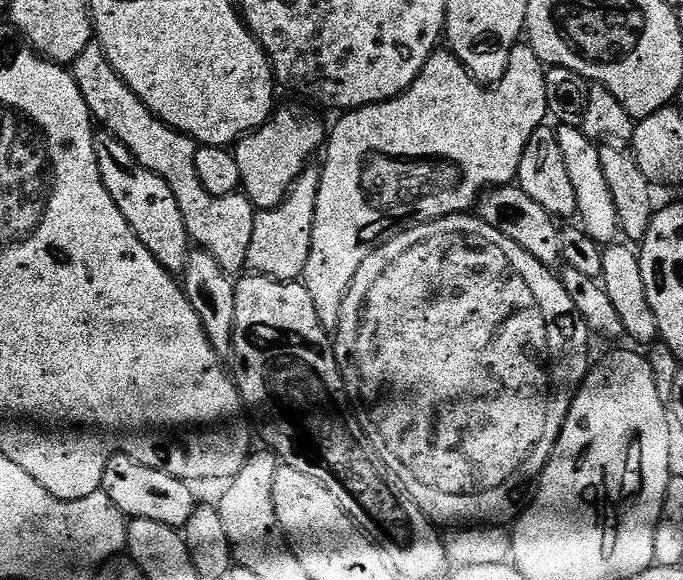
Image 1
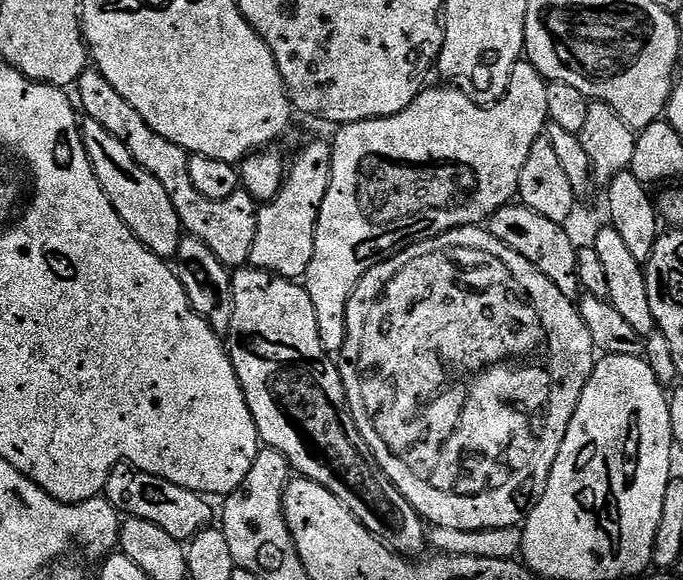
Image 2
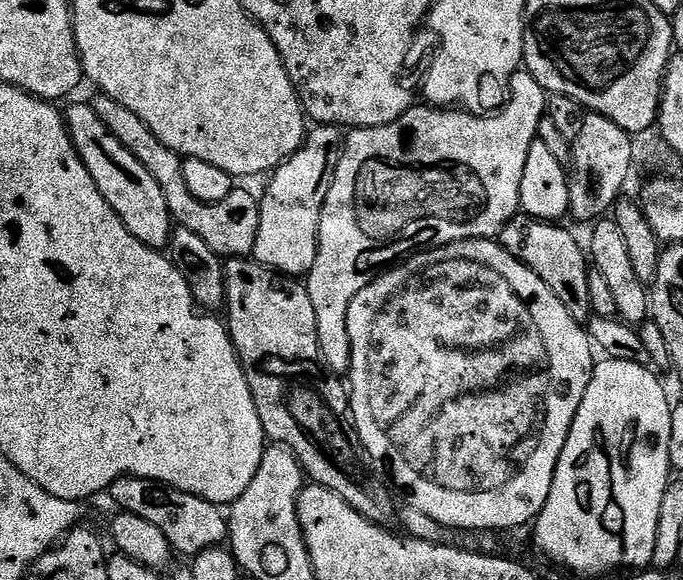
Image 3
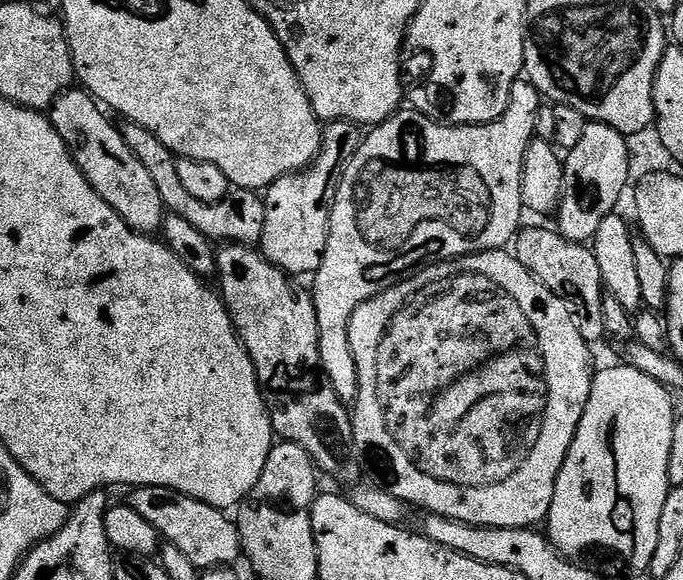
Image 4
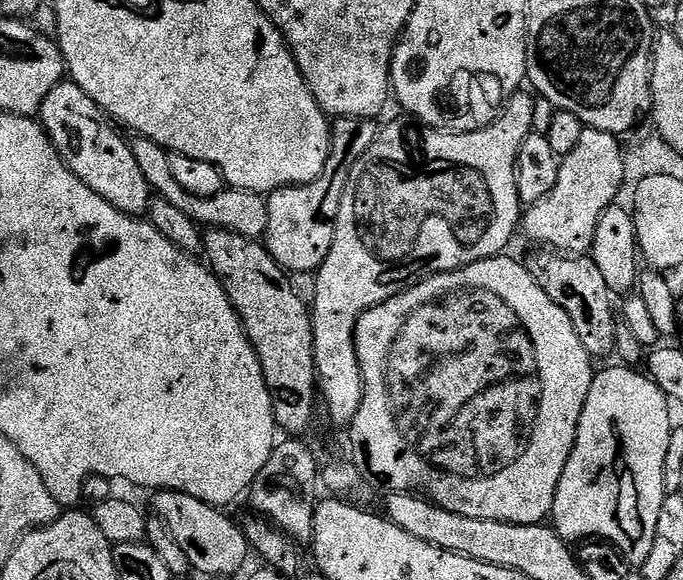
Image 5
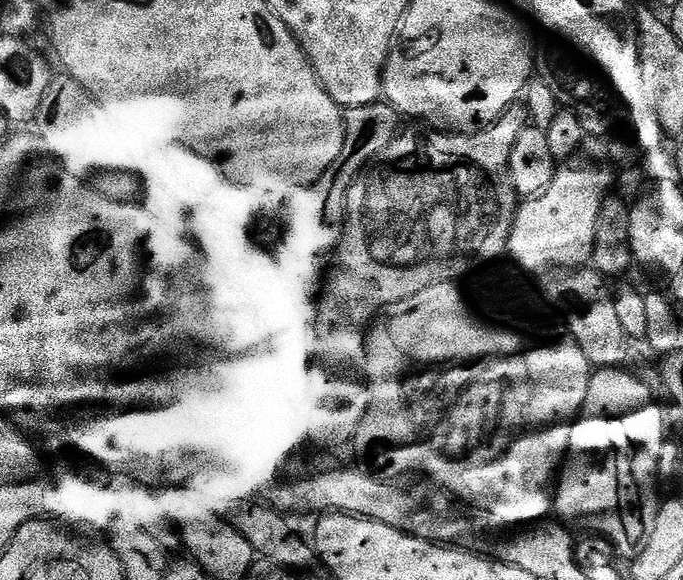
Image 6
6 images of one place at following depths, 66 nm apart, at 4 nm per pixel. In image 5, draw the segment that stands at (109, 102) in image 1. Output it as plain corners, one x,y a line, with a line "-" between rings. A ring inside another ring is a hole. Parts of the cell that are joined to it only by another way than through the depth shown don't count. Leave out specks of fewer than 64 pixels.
136,138
136,141
134,139
131,141
130,147
138,166
142,169
142,174
146,174
146,182
159,199
170,202
170,206
178,206
178,210
182,210
182,214
186,214
197,224
207,226
209,229
225,228
228,232
245,236
251,240
260,240
263,237
268,225
268,202
261,193
225,190
217,196
198,198
194,194
182,190
182,186
178,186
174,174
170,174
168,152
159,144
155,144
152,140

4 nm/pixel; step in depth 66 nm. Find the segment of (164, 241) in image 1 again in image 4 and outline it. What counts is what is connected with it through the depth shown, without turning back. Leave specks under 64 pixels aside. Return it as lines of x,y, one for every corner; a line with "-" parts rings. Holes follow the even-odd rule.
87,91
61,92
50,109
52,125
62,134
72,152
72,161
82,170
90,186
99,194
107,207
114,209
135,232
156,234
161,231
166,209
158,186
154,186
146,166
134,158
126,146
123,131
107,120
105,109

